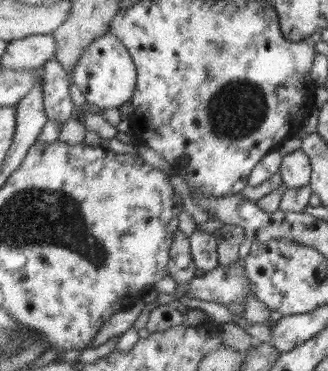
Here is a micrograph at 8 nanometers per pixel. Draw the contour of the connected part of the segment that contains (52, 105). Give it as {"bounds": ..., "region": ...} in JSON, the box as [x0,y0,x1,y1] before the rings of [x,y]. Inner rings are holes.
{"bounds":[42,57,75,124],"region":[[[55,57],[42,66],[43,104],[47,118],[64,124],[74,116],[75,105],[70,99],[71,77]]]}

